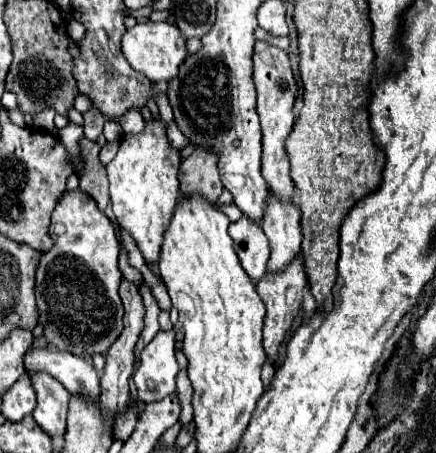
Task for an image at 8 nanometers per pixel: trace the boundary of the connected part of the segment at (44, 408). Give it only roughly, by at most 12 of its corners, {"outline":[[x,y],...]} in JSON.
{"outline":[[30,374],[34,420],[64,436],[70,394],[48,374]]}

